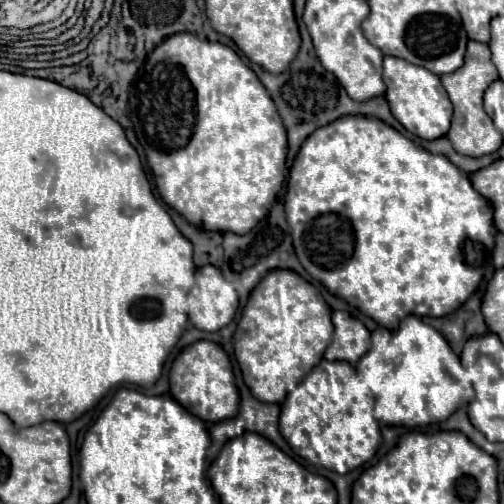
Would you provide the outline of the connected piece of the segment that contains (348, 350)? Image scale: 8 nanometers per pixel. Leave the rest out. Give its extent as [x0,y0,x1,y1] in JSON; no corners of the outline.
[324,312,370,366]

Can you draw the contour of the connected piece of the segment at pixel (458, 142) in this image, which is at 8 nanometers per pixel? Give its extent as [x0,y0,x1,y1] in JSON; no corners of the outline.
[442,40,502,158]

